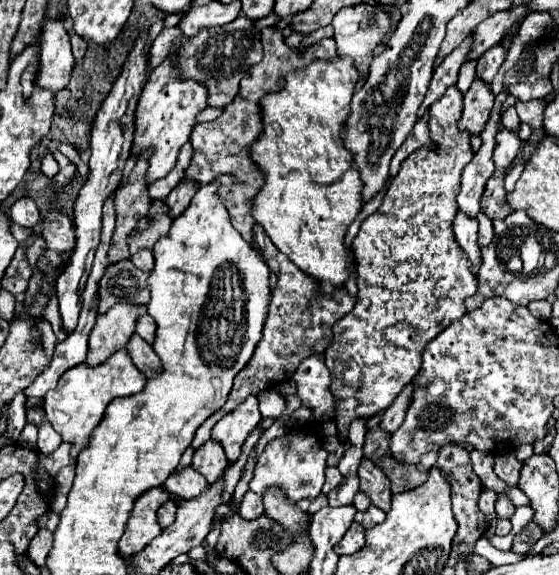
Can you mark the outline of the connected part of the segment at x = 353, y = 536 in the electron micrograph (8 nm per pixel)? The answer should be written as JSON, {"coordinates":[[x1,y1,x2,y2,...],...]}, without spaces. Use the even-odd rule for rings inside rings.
{"coordinates":[[351,523,345,537,335,545,337,555,351,555,365,545,365,529,359,523]]}

